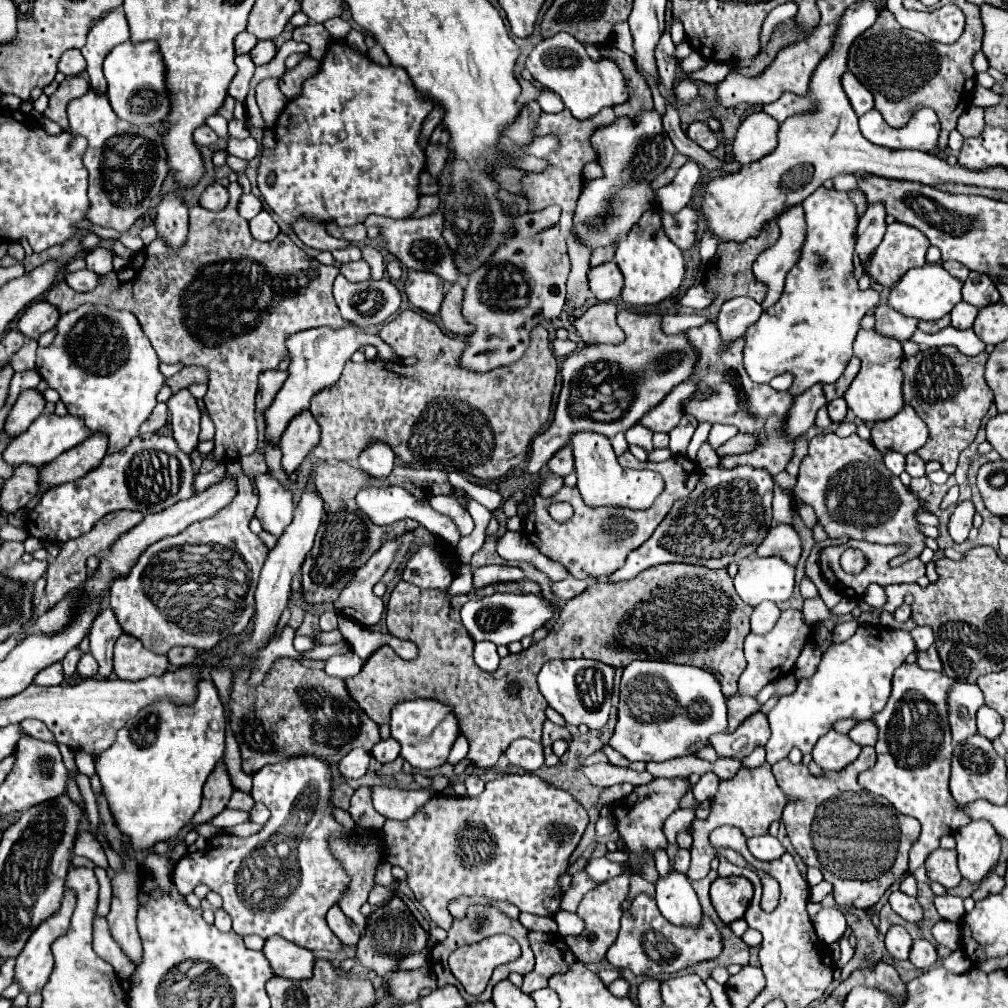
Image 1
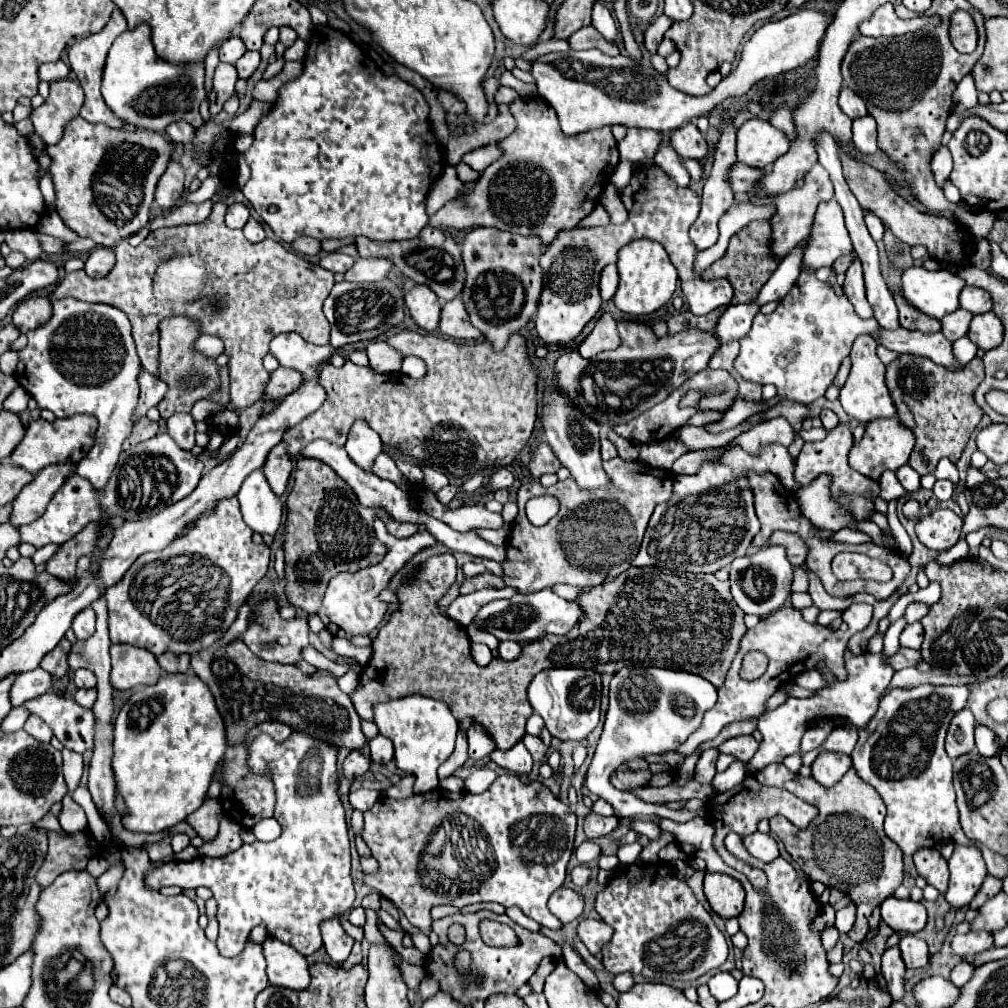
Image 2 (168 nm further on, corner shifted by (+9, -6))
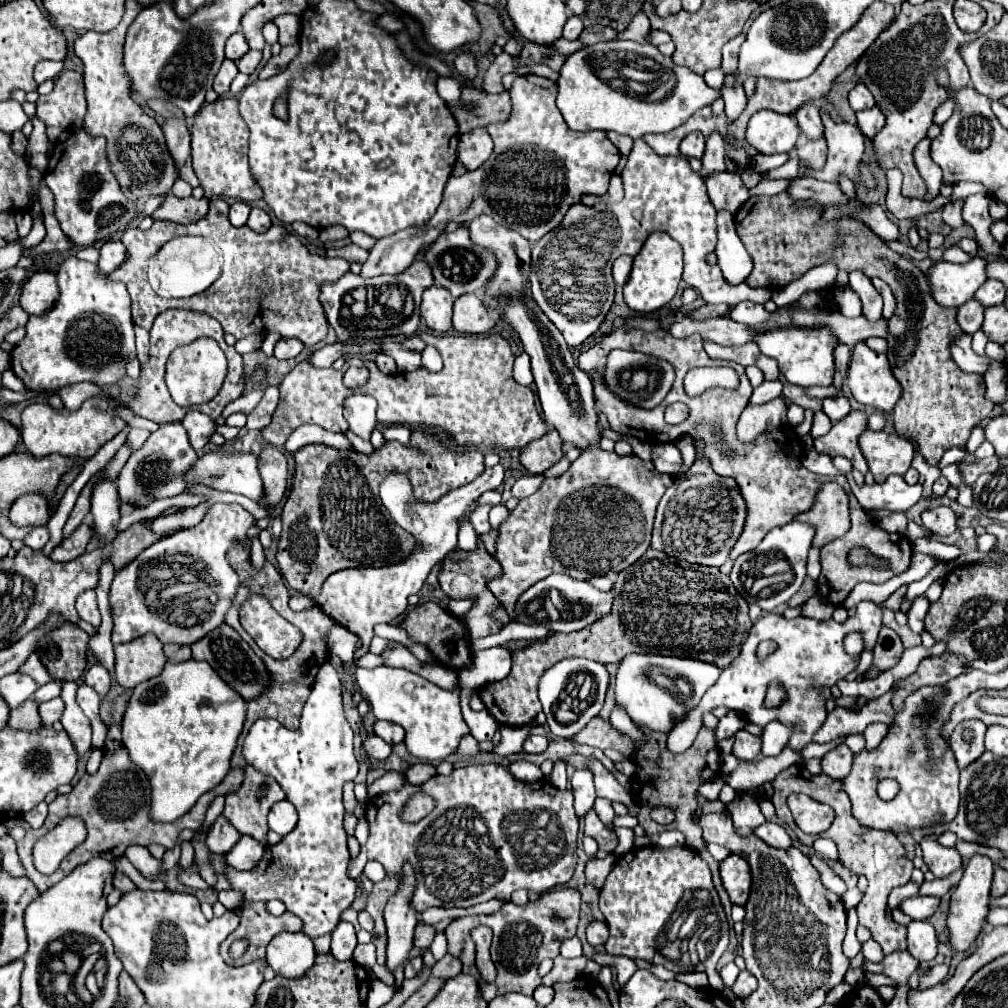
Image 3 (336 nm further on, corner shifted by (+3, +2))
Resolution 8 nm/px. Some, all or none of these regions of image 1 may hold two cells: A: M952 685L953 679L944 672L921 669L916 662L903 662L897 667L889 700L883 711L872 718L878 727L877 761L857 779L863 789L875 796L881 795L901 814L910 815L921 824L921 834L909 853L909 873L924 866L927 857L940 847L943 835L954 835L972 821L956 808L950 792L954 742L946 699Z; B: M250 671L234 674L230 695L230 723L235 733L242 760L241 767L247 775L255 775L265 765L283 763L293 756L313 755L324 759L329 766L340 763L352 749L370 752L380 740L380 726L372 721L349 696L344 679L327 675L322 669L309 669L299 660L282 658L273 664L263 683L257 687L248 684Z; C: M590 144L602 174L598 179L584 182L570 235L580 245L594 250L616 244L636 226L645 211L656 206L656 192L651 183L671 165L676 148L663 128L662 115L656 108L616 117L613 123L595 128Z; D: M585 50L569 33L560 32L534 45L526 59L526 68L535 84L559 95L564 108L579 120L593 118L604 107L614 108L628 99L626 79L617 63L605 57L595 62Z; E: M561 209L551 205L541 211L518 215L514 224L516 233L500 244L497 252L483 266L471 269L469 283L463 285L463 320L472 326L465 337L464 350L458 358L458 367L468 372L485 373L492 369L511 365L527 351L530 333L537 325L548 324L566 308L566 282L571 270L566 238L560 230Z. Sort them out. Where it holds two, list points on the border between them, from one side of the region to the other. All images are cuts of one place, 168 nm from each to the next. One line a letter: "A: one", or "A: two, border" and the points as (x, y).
A: one
B: one
C: one
D: one
E: one

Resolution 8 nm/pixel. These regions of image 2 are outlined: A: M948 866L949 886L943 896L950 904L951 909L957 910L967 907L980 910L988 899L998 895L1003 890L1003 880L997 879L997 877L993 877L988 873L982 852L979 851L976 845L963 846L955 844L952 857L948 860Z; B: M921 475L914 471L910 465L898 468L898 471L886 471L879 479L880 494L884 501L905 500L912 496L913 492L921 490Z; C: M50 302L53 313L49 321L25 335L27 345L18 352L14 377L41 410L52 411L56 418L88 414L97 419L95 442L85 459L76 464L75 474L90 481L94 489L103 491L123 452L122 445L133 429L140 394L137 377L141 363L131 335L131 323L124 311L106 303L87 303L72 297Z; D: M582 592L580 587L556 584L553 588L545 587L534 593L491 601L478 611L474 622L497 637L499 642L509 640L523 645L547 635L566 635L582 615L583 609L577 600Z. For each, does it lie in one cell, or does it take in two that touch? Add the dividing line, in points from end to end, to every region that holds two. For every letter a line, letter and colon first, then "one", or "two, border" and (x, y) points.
A: two, border (989, 874), (969, 902), (969, 907)
B: two, border (895, 472), (895, 476), (901, 485), (911, 495)
C: one
D: two, border (553, 588), (560, 596), (576, 600)

